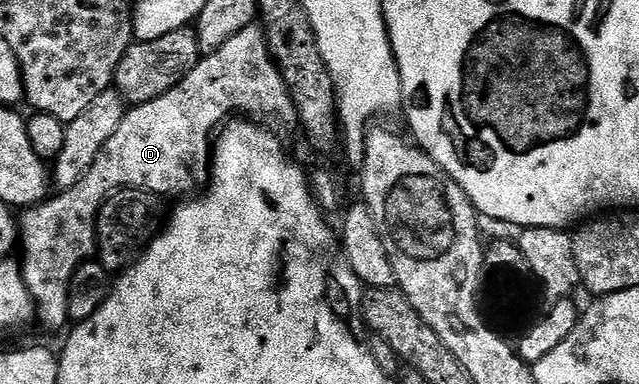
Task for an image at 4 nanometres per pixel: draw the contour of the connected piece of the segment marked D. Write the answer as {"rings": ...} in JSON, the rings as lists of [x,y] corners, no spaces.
{"rings":[[[254,25],[243,29],[239,33],[235,33],[235,37],[231,37],[231,41],[227,41],[227,45],[223,45],[223,49],[219,49],[215,53],[206,55],[197,63],[197,67],[187,73],[187,77],[183,77],[183,81],[179,81],[179,85],[175,85],[175,89],[168,91],[163,97],[155,97],[155,101],[147,101],[130,106],[126,110],[123,121],[119,125],[119,129],[115,129],[115,133],[111,136],[111,141],[107,141],[107,145],[103,145],[103,149],[99,153],[99,157],[95,157],[93,168],[83,177],[83,181],[79,181],[79,185],[75,185],[71,189],[61,191],[52,197],[47,197],[41,203],[36,203],[34,207],[28,208],[20,216],[19,219],[19,245],[24,251],[25,259],[20,260],[21,272],[25,274],[25,284],[33,297],[33,302],[37,304],[36,318],[41,319],[41,323],[51,330],[57,331],[64,323],[70,322],[69,317],[69,286],[71,285],[71,277],[77,271],[78,265],[82,261],[89,261],[94,258],[97,246],[97,218],[101,212],[101,206],[110,199],[117,191],[122,191],[125,187],[138,187],[144,191],[151,191],[158,197],[166,197],[165,195],[185,195],[181,197],[189,197],[194,193],[200,192],[202,188],[208,184],[211,178],[211,152],[215,146],[215,136],[218,134],[219,128],[230,118],[232,111],[242,111],[245,117],[261,117],[257,115],[274,115],[277,119],[296,120],[297,108],[294,106],[293,98],[289,95],[289,89],[285,84],[281,71],[277,67],[276,60],[273,59],[272,52],[269,51],[269,40],[266,38],[264,26]]]}

